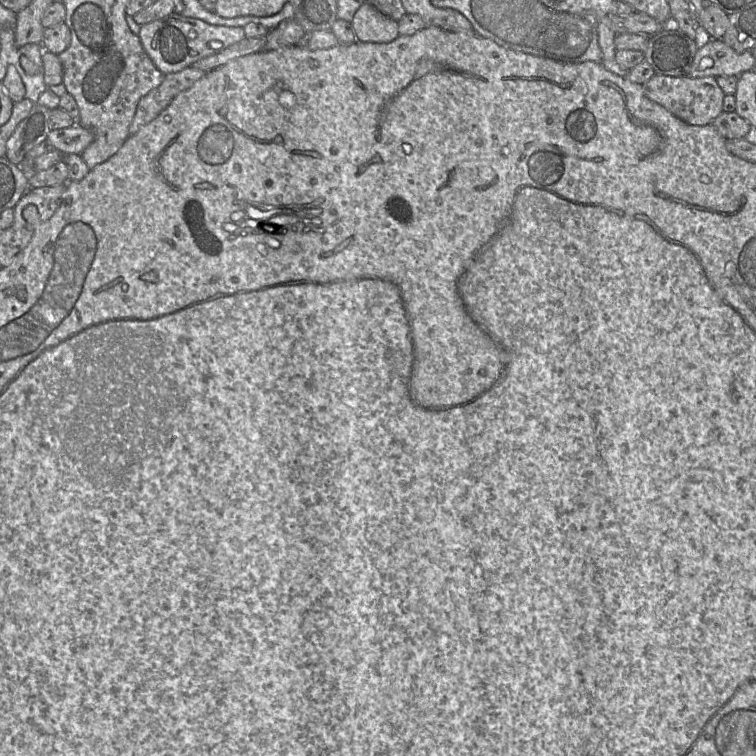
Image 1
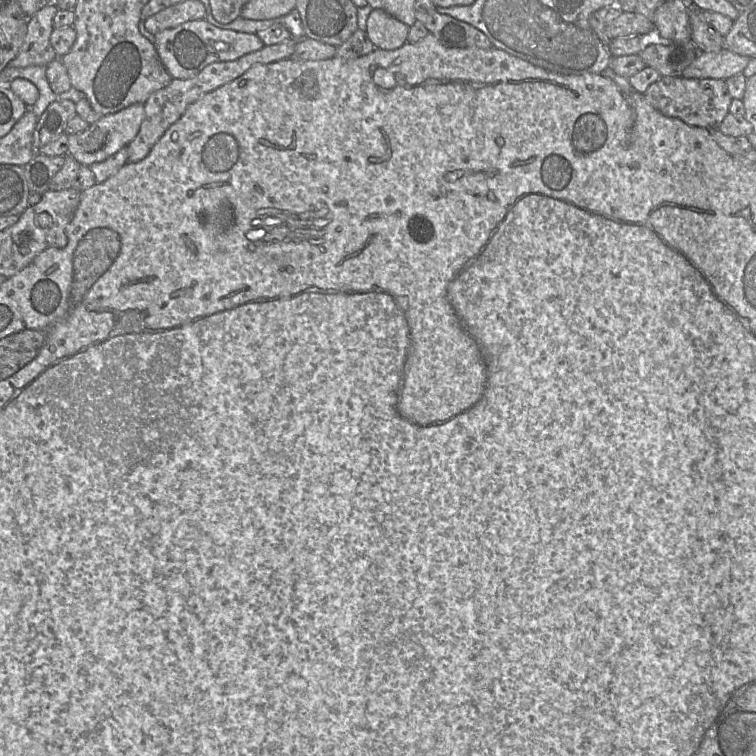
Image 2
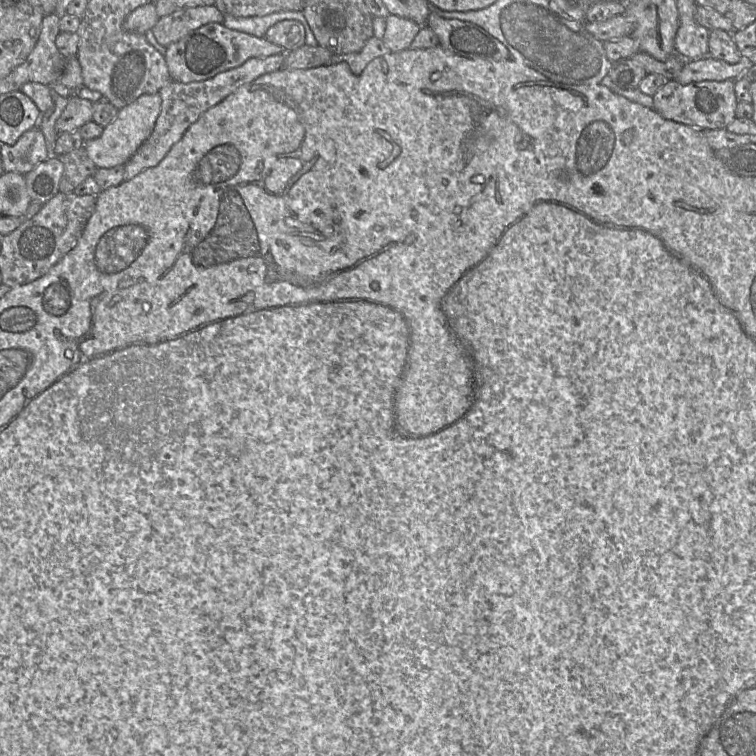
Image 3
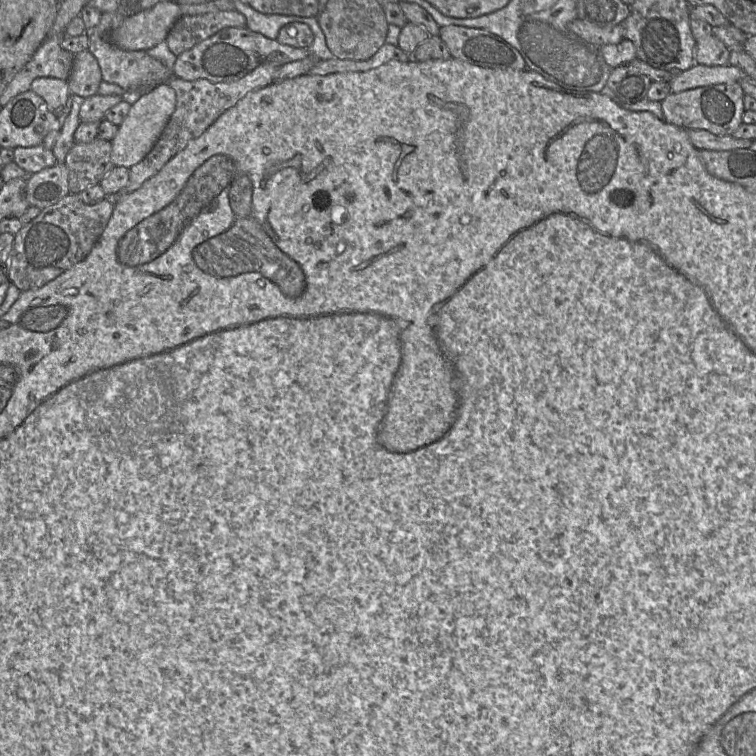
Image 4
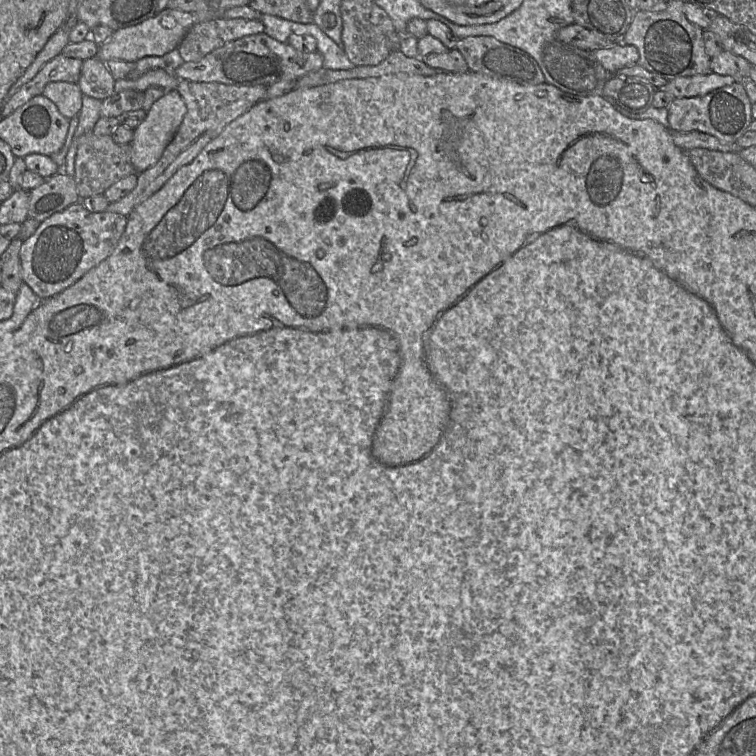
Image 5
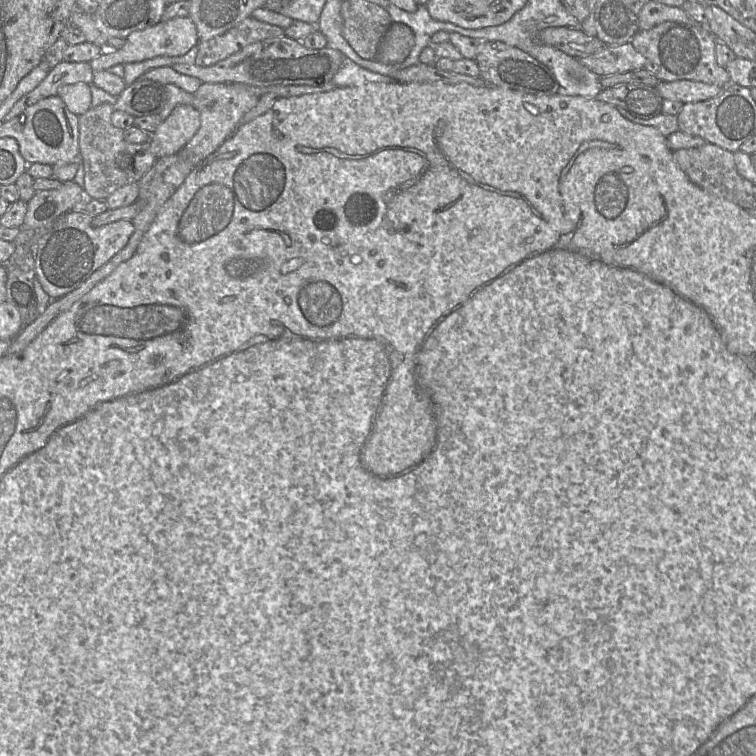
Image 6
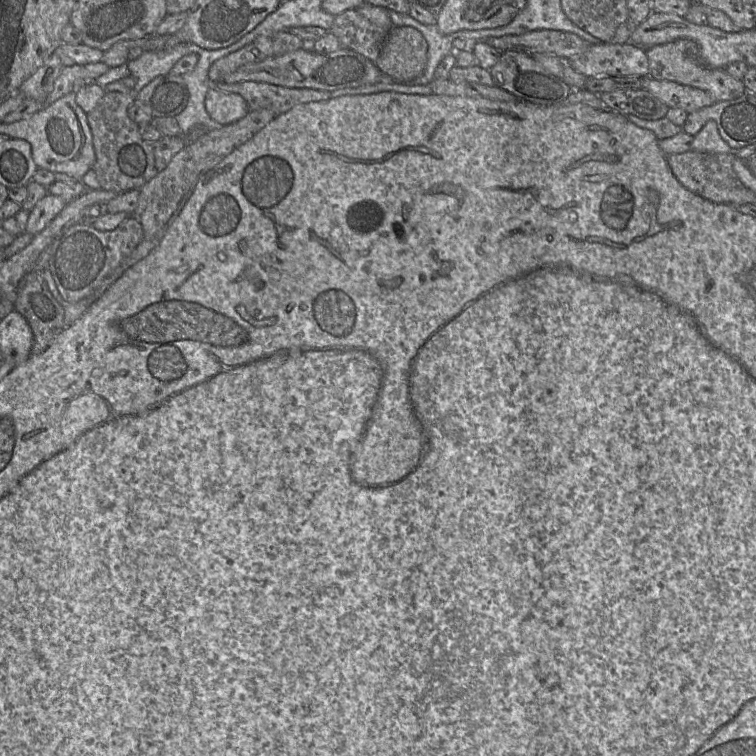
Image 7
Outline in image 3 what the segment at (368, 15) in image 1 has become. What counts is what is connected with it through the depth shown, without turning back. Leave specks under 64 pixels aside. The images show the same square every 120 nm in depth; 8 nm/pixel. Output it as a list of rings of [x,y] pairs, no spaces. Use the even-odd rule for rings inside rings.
[[[390,14],[385,18],[386,28],[382,41],[392,52],[400,52],[411,46],[421,25],[407,17]]]

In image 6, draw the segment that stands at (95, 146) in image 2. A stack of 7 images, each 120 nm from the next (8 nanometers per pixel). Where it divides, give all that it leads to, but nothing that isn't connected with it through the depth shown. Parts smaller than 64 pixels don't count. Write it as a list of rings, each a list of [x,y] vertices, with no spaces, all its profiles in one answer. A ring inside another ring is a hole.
[[[177,105],[150,134],[152,152],[158,159],[179,152],[197,133],[200,123],[200,113],[192,105]]]

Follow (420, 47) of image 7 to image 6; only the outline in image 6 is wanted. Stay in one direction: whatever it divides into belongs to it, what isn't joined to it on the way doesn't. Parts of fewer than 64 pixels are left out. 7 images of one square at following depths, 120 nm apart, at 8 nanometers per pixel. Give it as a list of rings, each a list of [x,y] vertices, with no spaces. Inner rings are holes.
[[[392,23],[384,35],[377,53],[377,60],[383,64],[402,63],[415,44],[412,29],[403,23]]]

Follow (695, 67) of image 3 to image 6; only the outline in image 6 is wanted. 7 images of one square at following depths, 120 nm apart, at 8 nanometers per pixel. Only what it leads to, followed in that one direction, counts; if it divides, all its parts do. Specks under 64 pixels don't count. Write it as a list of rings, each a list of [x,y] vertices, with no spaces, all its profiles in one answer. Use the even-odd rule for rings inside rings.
[[[692,80],[661,82],[656,86],[663,99],[683,104],[711,99],[722,92],[724,87]]]

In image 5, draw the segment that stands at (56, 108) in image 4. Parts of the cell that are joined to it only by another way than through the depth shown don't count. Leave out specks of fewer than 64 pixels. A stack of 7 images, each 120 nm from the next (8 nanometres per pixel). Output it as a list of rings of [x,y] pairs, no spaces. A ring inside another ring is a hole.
[[[50,82],[41,95],[52,101],[60,114],[69,120],[81,111],[83,93],[77,83]]]

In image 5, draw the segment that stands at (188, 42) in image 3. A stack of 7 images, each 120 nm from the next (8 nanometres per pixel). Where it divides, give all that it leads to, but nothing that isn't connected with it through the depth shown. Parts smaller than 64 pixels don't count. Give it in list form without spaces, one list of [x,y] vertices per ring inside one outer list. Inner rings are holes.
[[[265,33],[244,36],[227,42],[197,62],[184,62],[175,70],[178,79],[194,82],[219,82],[236,86],[270,86],[282,80],[297,80],[323,67],[323,56],[318,51],[301,52],[281,43]]]

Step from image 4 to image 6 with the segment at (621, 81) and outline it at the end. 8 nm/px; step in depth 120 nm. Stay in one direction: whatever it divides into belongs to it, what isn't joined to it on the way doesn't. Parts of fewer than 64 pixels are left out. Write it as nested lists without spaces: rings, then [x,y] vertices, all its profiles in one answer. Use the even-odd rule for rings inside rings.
[[[642,83],[605,88],[596,98],[615,107],[621,107],[641,119],[653,118],[662,111],[663,98],[656,87]]]

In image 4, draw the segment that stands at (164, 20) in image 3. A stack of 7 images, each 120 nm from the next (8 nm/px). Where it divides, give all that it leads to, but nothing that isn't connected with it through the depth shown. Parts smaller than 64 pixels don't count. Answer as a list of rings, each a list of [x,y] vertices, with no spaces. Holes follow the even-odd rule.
[[[236,10],[196,16],[183,15],[174,23],[165,42],[178,56],[227,27],[246,28],[245,16]]]

